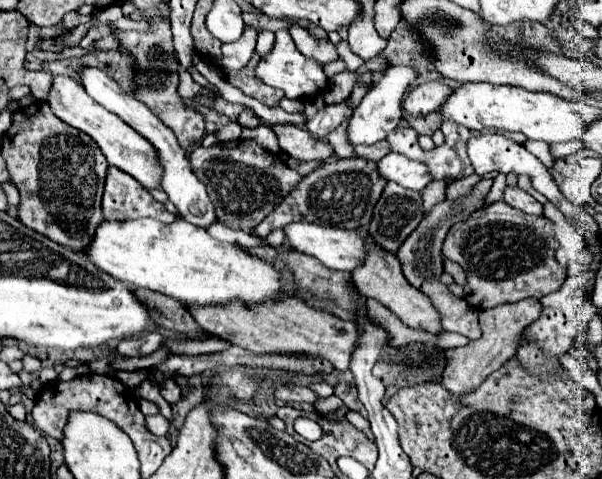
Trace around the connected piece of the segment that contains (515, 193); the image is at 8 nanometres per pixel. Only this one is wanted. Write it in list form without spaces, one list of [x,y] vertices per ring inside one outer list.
[[[507,187],[505,189],[505,203],[509,203],[511,207],[515,207],[527,215],[533,215],[533,217],[543,215],[543,205],[519,187]]]

